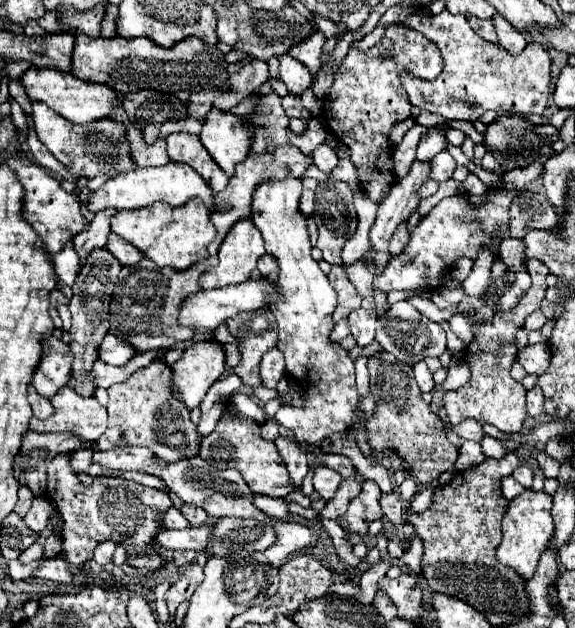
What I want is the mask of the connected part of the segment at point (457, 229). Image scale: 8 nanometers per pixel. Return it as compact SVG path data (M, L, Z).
M497 187L497 189L487 189L483 195L471 195L471 201L465 199L463 195L453 195L439 201L411 233L405 253L391 257L383 273L377 273L373 265L375 251L369 251L363 257L367 269L375 275L373 287L383 293L389 293L393 289L403 289L403 291L439 289L445 273L451 269L451 265L457 259L461 257L475 259L483 247L487 247L493 255L497 255L499 247L493 245L493 237L495 235L499 235L501 239L511 237L509 235L509 205L513 203L513 197L517 197L517 191L507 191L503 187Z

